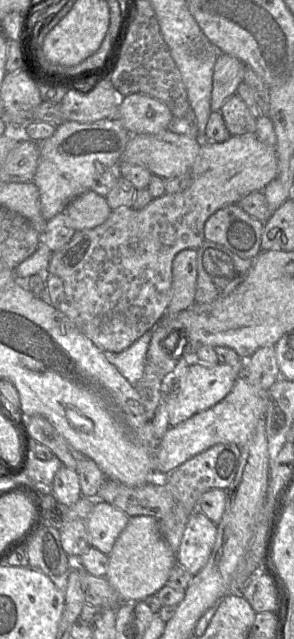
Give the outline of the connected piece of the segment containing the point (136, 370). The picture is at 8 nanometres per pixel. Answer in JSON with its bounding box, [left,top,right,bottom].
[107,331,152,386]

